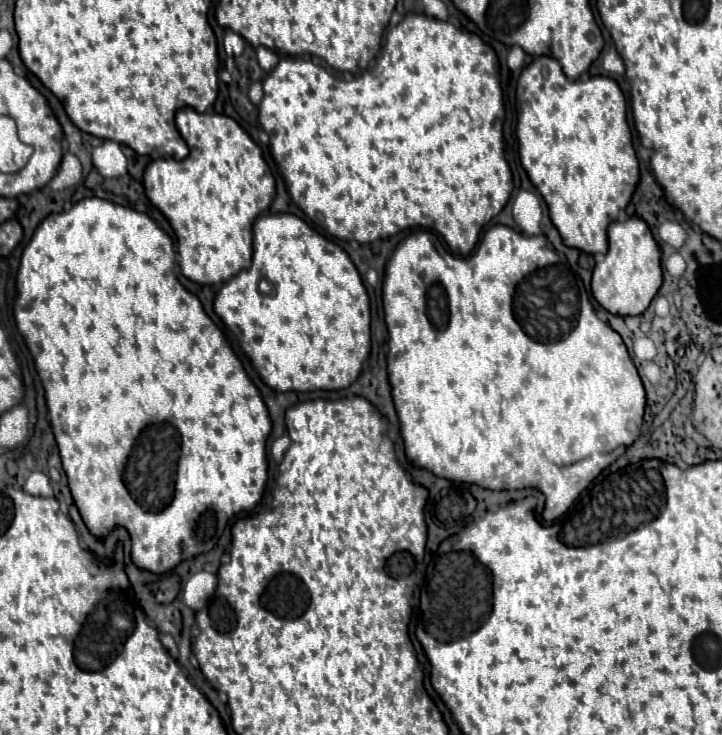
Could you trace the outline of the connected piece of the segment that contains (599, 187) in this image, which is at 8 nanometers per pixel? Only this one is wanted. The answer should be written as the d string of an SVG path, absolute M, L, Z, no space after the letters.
M535 57L517 81L519 161L549 209L561 241L583 253L607 251L607 227L631 201L639 163L625 119L625 97L611 77L567 81L553 57Z

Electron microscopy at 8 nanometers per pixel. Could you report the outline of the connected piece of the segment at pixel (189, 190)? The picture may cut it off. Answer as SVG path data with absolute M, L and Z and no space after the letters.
M191 107L177 111L177 129L189 145L189 155L183 161L157 159L143 173L143 187L149 201L167 217L177 237L177 253L181 273L201 285L223 283L251 265L251 225L271 205L275 195L273 175L263 159L257 143L227 115L197 113Z

